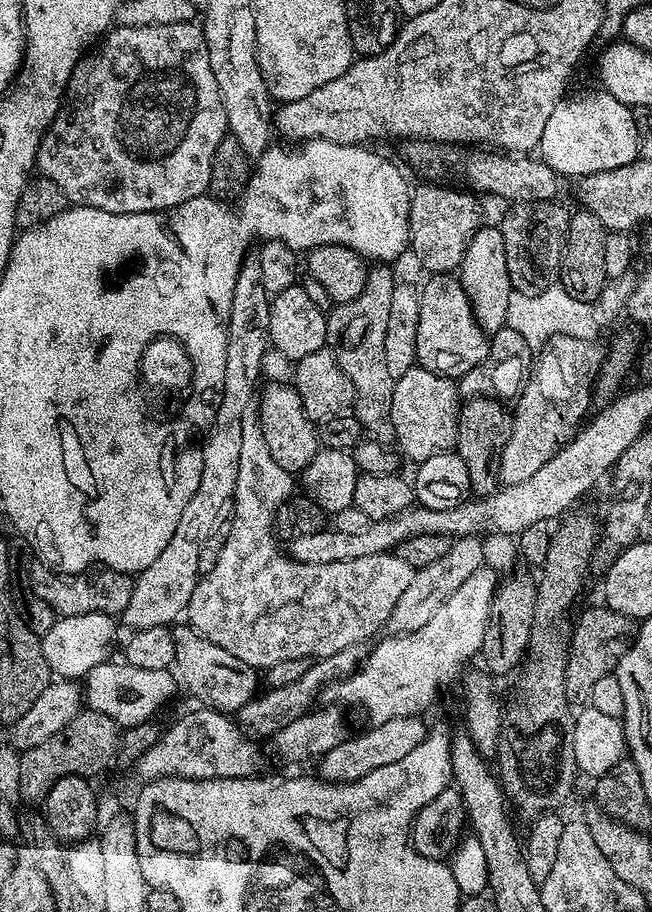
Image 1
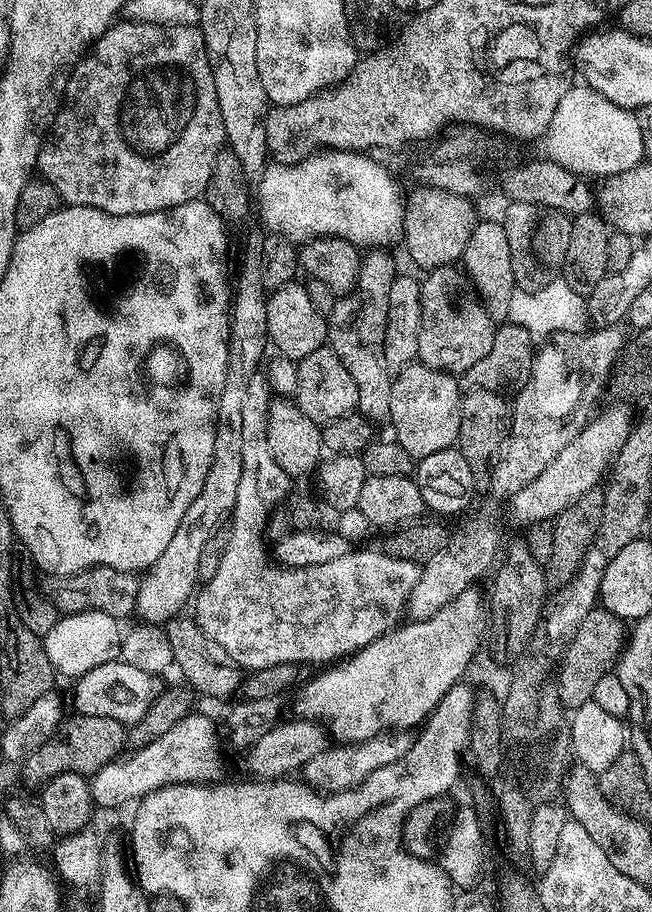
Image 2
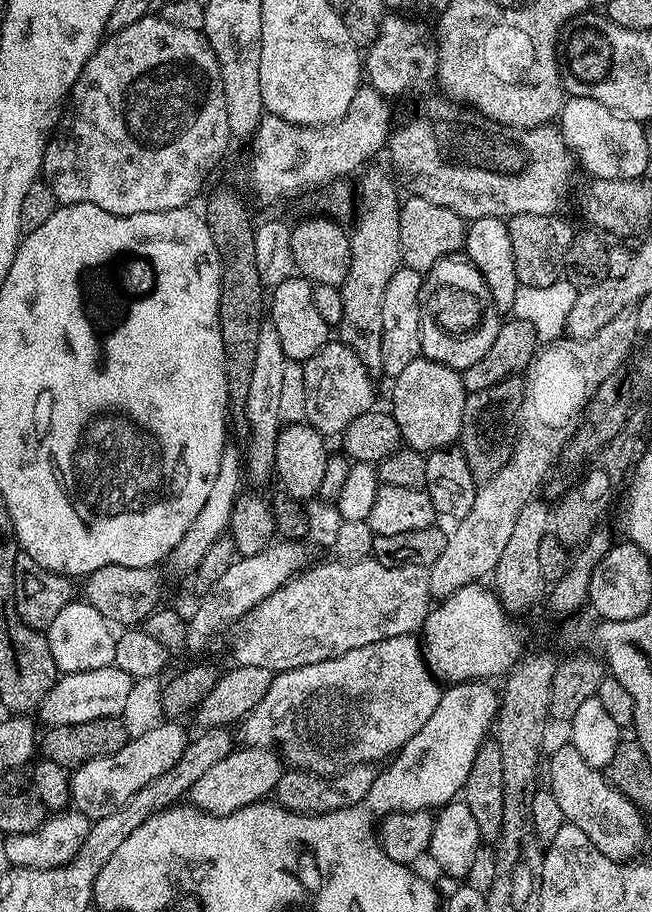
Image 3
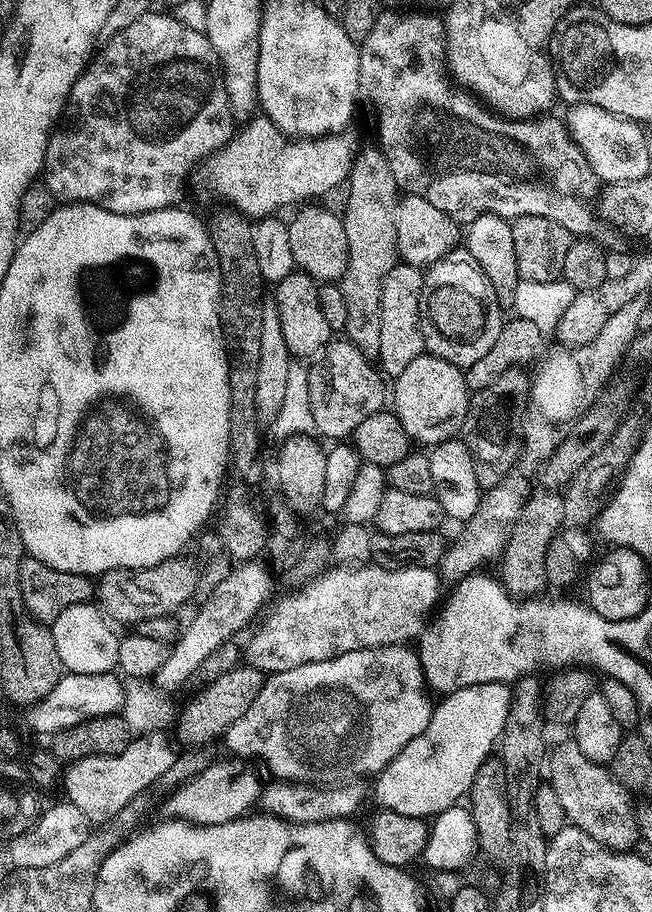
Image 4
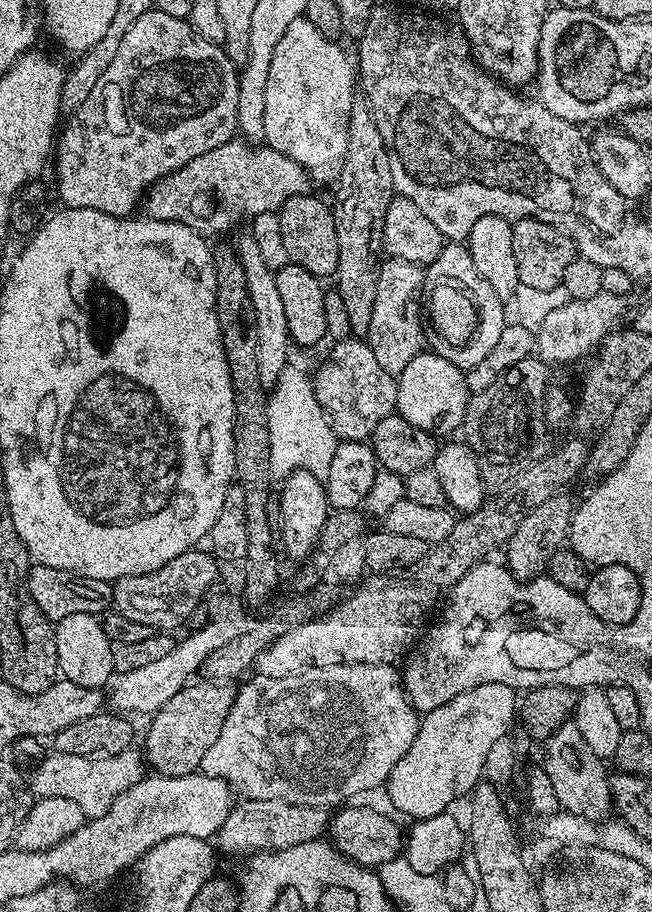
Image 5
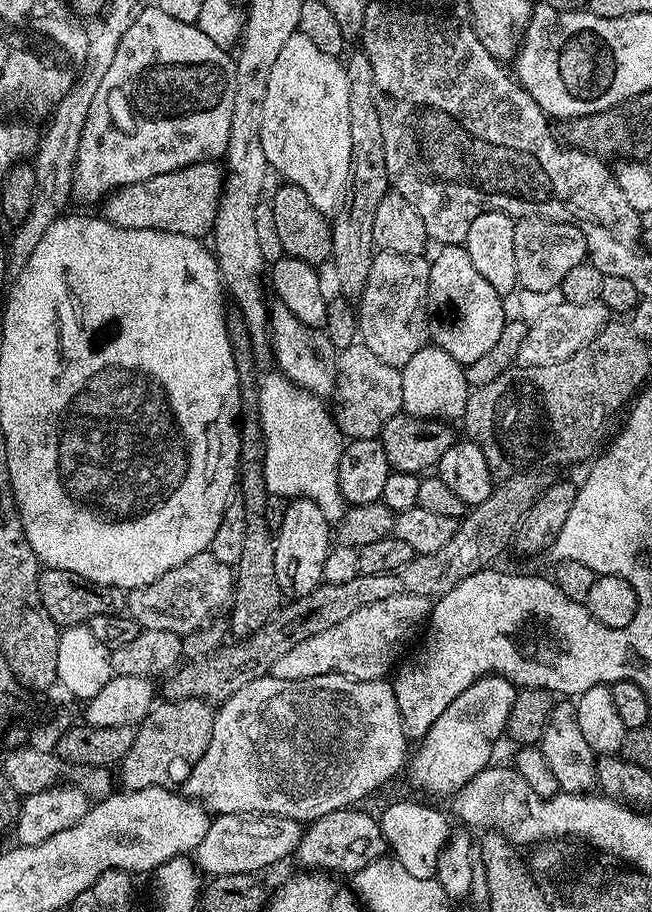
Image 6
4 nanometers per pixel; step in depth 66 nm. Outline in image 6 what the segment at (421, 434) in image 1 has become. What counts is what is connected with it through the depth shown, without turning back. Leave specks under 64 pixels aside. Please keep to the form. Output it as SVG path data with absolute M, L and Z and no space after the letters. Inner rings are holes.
M429 346L418 350L418 354L414 354L414 358L410 358L410 362L400 369L403 411L409 416L421 416L427 420L459 421L466 410L470 391L464 369L463 363L455 361L440 347Z

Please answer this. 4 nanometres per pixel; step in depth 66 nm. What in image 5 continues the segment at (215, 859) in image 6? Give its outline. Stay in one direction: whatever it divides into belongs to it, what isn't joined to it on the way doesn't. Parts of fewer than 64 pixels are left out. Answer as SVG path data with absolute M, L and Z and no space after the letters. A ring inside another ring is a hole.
M241 799L222 822L218 841L228 852L255 854L278 848L288 849L302 842L321 839L329 831L331 813L327 808L298 806L281 800L246 800Z

